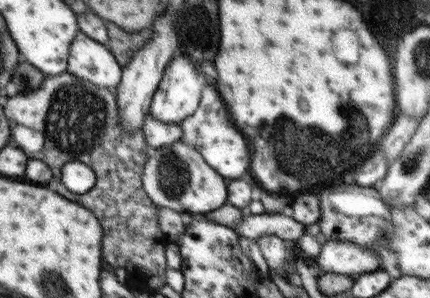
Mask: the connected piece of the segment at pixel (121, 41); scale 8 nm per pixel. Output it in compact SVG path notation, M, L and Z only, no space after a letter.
M113 22L107 24L108 41L104 45L115 55L119 66L124 67L133 59L135 53L153 37L151 30L129 32L121 30Z

